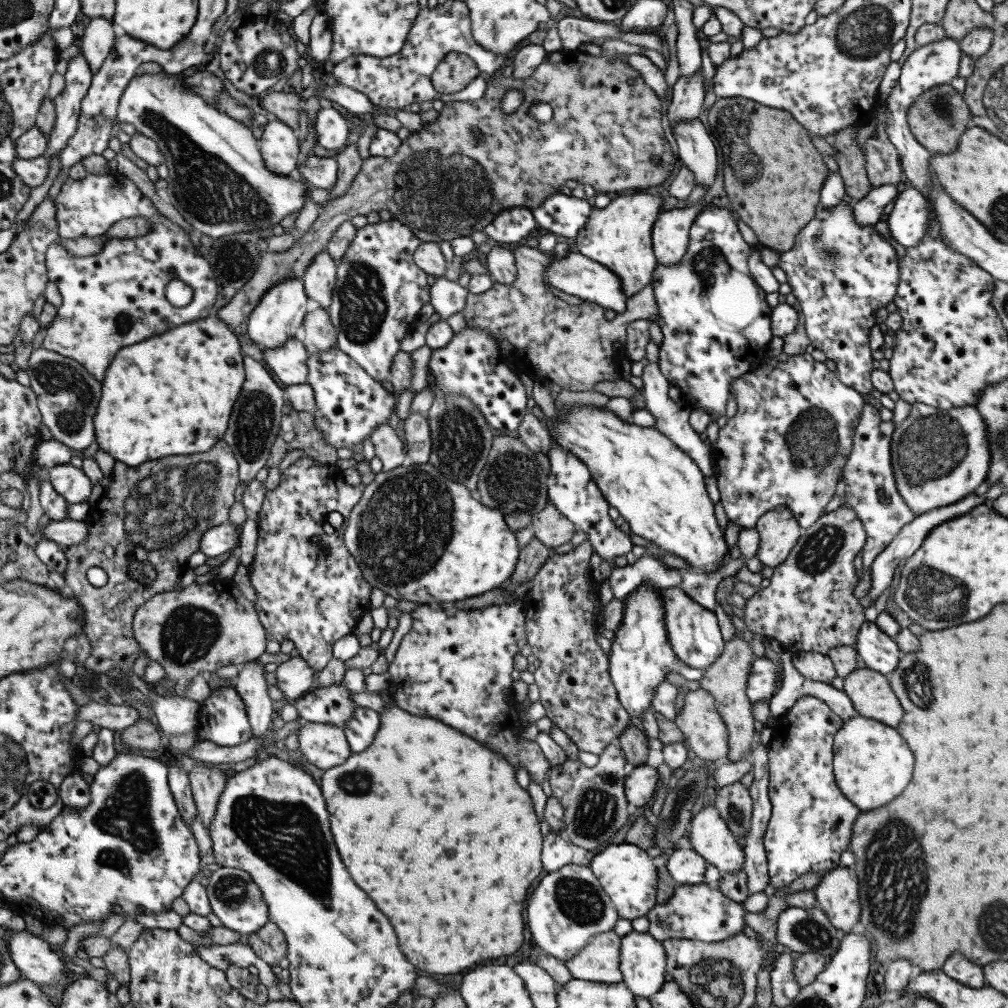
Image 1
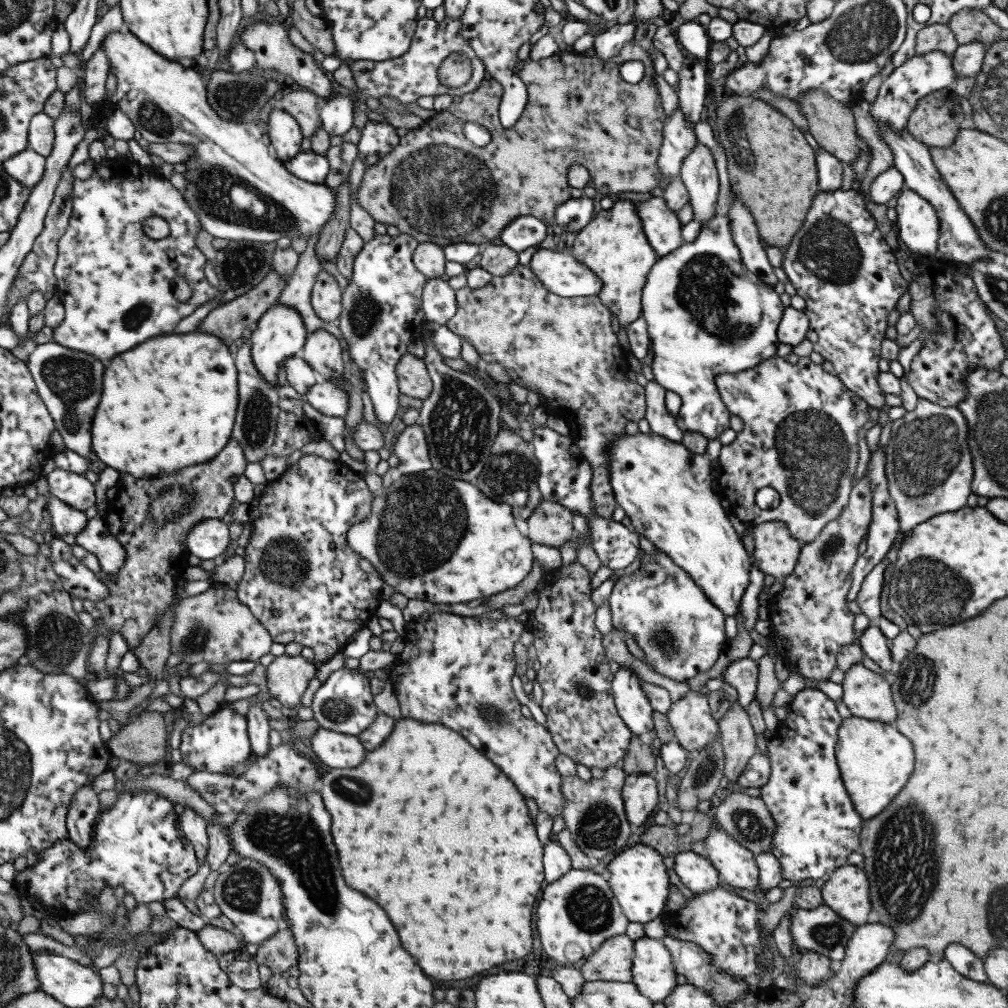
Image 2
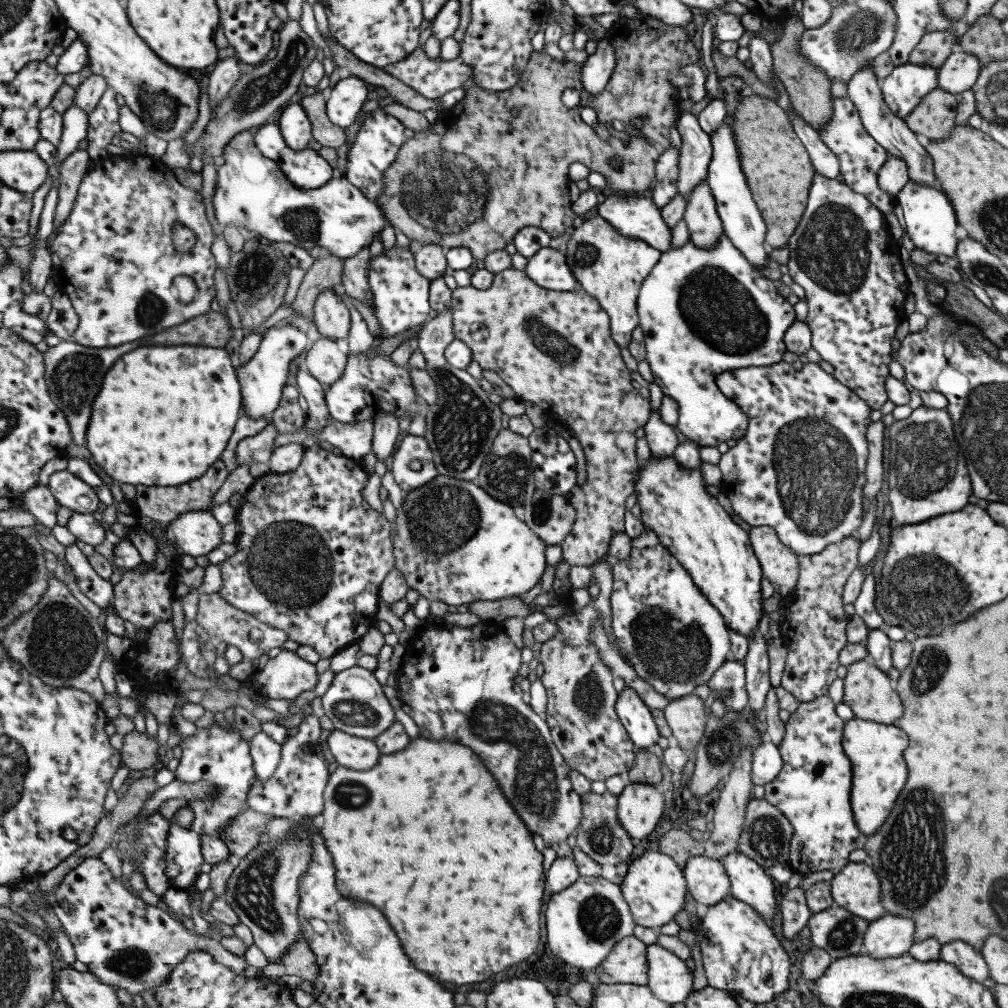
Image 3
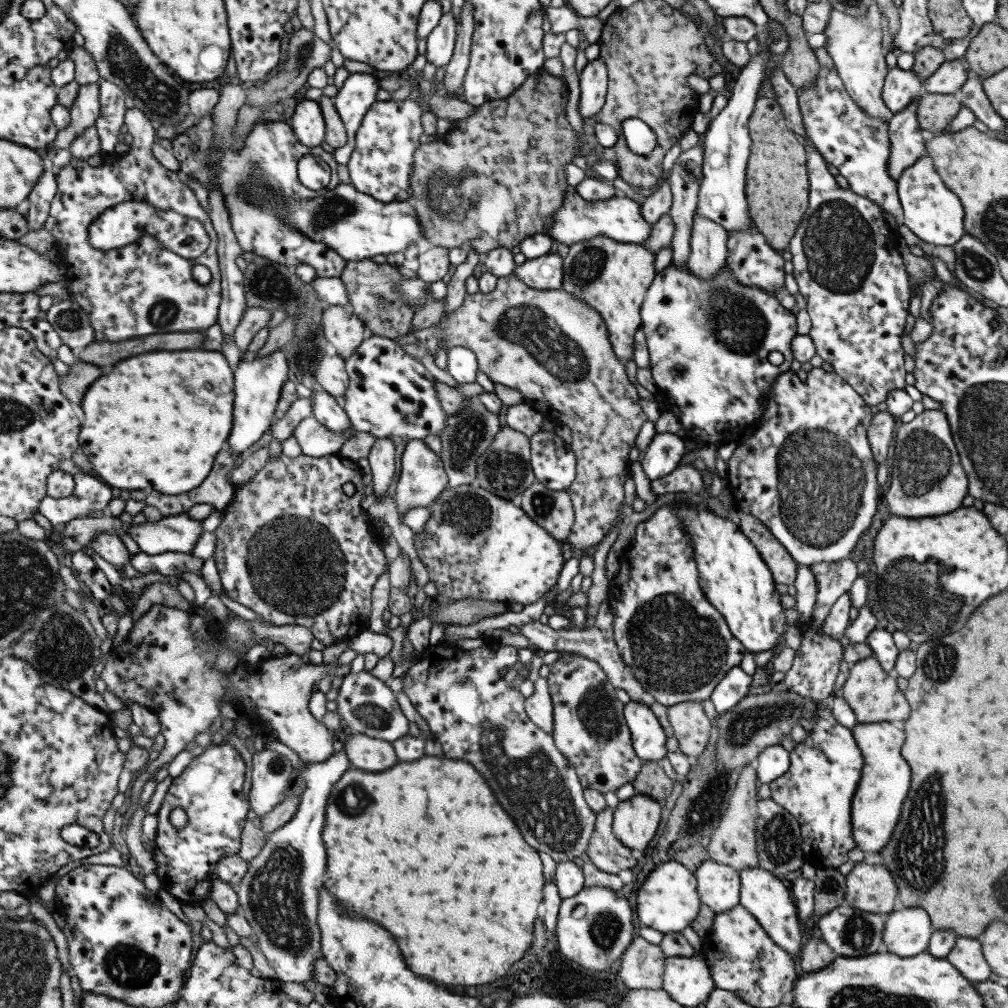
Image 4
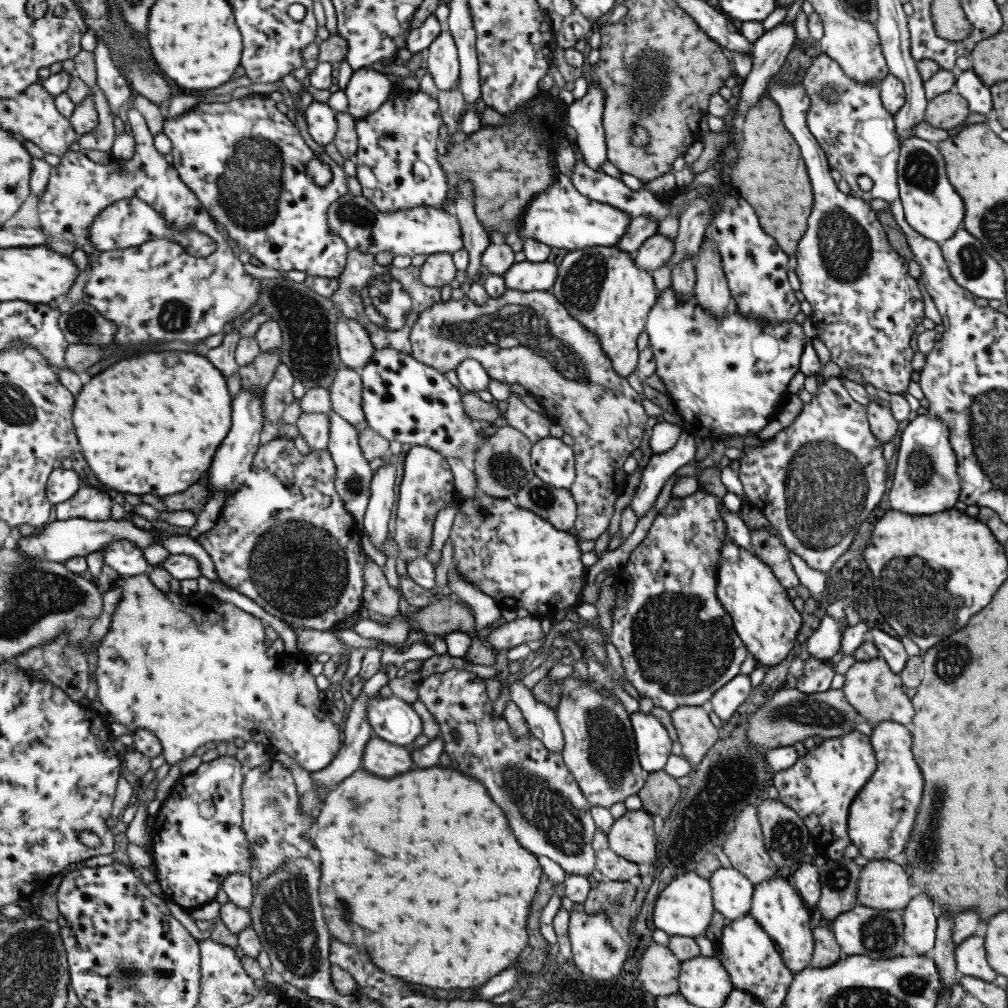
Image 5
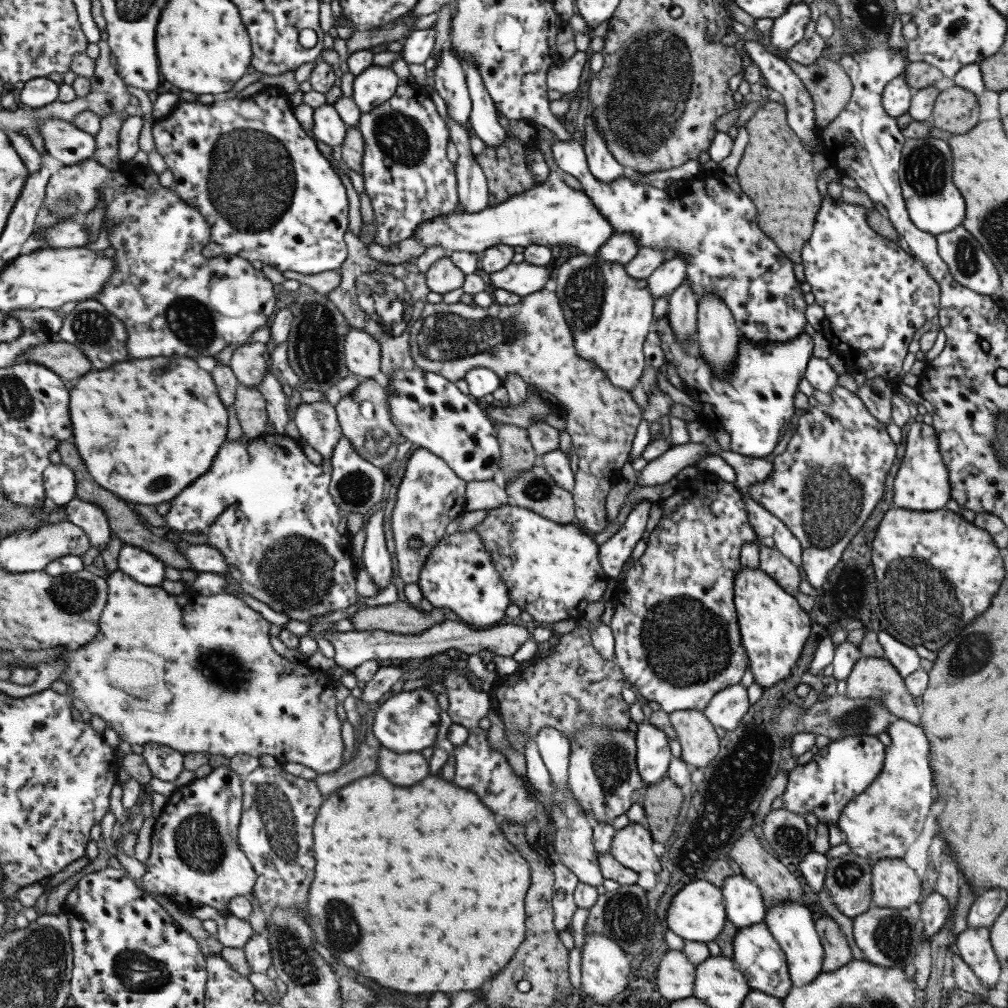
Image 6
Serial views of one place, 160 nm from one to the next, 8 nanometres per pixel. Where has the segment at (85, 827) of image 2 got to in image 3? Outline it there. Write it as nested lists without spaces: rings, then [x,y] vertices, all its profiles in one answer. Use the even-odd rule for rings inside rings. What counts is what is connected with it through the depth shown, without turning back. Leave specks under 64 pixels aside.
[[[85,857],[73,870],[70,870],[52,894],[50,906],[63,927],[63,932],[70,940],[74,957],[79,962],[88,965],[91,971],[103,984],[113,988],[124,988],[130,995],[138,994],[143,990],[158,987],[159,983],[166,981],[171,969],[184,959],[184,956],[192,950],[202,950],[211,955],[215,961],[226,966],[231,972],[246,978],[262,978],[260,970],[245,963],[242,956],[234,955],[226,951],[217,941],[217,938],[209,939],[195,935],[182,923],[177,923],[165,910],[155,905],[145,905],[139,898],[139,894],[125,888],[121,881],[107,871],[107,864],[99,857]]]

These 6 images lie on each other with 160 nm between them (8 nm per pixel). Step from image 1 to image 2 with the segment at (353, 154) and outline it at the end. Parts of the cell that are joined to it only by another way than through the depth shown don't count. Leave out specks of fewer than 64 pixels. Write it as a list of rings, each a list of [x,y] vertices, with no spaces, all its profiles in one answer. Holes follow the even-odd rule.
[[[348,176],[333,189],[335,212],[321,227],[314,252],[318,261],[331,260],[334,263],[336,252],[339,250],[346,228],[349,228],[349,181]]]

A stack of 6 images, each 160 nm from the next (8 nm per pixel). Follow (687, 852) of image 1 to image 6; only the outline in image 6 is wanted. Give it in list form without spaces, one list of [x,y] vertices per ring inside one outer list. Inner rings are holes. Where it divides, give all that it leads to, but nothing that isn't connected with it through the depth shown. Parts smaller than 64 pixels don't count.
[[[742,874],[728,876],[721,885],[725,916],[736,928],[762,922],[765,908],[759,888]]]

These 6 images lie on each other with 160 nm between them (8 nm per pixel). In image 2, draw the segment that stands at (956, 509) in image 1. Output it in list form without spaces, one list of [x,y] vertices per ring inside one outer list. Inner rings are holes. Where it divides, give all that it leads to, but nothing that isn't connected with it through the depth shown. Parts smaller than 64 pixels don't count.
[[[883,557],[883,560],[879,564],[875,564],[875,567],[865,575],[863,583],[855,602],[861,610],[861,614],[867,618],[869,624],[874,623],[881,617],[879,611],[879,596],[883,584],[883,571],[887,566],[887,560]]]

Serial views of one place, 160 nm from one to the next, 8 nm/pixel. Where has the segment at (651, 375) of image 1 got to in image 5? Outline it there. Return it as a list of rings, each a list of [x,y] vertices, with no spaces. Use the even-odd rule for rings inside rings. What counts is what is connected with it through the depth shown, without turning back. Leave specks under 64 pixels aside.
[[[687,433],[681,436],[665,452],[652,453],[642,468],[640,481],[630,500],[629,508],[635,512],[637,519],[655,502],[659,490],[677,468],[695,462],[694,437]]]

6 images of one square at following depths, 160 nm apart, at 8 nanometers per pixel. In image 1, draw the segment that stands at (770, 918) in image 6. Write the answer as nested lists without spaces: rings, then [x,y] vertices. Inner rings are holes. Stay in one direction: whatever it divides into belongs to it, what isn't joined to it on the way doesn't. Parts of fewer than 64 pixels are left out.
[[[707,799],[704,807],[690,818],[690,823],[688,842],[690,848],[700,854],[701,858],[704,858],[708,864],[715,866],[720,874],[727,871],[735,874],[742,869],[744,852],[738,846],[736,837],[729,832],[728,825],[719,816],[719,811],[714,807],[710,799]]]

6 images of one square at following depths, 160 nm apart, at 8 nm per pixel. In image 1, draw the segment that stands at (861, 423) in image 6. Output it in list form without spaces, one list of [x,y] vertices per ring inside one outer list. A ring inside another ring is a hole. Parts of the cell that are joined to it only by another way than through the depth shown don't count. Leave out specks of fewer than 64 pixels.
[[[809,351],[803,352],[797,356],[789,356],[784,362],[769,363],[769,365],[760,365],[759,367],[747,371],[745,374],[732,380],[730,392],[733,394],[736,402],[736,413],[728,418],[723,427],[718,430],[717,438],[714,443],[710,444],[710,452],[714,456],[713,464],[717,471],[714,477],[716,487],[719,491],[718,502],[723,507],[724,515],[729,522],[741,529],[753,529],[756,520],[770,511],[773,507],[785,507],[791,516],[797,521],[801,530],[810,527],[823,513],[823,507],[832,498],[836,489],[840,487],[840,476],[845,464],[847,455],[852,447],[852,434],[865,404],[861,394],[855,392],[855,389],[844,385],[833,371],[829,371],[822,362],[811,358]]]

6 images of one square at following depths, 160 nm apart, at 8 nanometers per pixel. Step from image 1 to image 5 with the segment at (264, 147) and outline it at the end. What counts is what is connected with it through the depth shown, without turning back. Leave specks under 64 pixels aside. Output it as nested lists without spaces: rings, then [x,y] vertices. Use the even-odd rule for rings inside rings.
[[[311,102],[305,108],[305,123],[307,132],[315,144],[324,147],[333,142],[337,123],[335,123],[334,111],[321,102]]]

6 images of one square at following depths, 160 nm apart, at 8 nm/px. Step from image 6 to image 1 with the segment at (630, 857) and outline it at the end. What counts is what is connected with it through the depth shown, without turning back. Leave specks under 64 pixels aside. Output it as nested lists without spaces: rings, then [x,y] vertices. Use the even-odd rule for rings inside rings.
[[[645,763],[633,767],[628,775],[624,776],[623,790],[626,802],[636,807],[645,806],[658,780],[659,775],[655,768]]]

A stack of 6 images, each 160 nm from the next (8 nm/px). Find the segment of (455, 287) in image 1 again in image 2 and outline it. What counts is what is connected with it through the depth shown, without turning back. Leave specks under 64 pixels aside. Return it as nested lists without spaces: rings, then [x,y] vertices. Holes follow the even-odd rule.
[[[439,277],[429,279],[421,289],[421,309],[429,323],[445,325],[456,311],[455,291]]]

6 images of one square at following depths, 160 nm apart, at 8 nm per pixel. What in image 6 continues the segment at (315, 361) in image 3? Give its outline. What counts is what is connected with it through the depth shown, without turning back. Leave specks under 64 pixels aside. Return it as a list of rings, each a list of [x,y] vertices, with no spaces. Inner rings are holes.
[[[361,379],[351,392],[348,392],[337,401],[334,411],[336,412],[336,419],[338,420],[342,435],[347,440],[350,440],[351,446],[361,458],[379,468],[389,464],[395,456],[398,445],[397,440],[399,440],[400,434],[390,419],[384,388],[375,383],[373,379]],[[361,402],[369,402],[373,406],[369,414],[359,412]]]

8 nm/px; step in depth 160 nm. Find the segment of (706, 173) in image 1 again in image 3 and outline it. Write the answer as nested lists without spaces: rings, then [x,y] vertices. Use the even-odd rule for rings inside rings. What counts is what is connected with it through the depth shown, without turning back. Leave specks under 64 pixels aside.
[[[706,176],[688,194],[682,220],[687,225],[689,241],[697,248],[710,249],[723,233],[715,212],[715,201]]]

